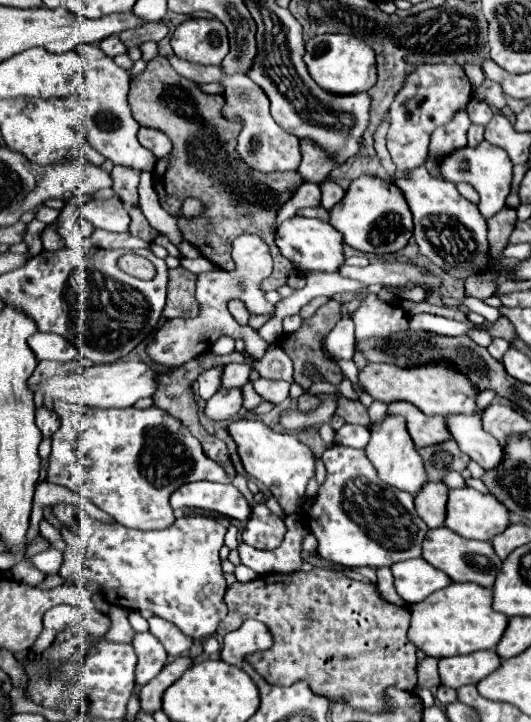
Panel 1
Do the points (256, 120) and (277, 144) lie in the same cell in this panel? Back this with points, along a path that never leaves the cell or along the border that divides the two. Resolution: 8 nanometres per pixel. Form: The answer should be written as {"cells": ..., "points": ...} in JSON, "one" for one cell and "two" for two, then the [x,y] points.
{"cells":"one","points":[[276,140]]}

